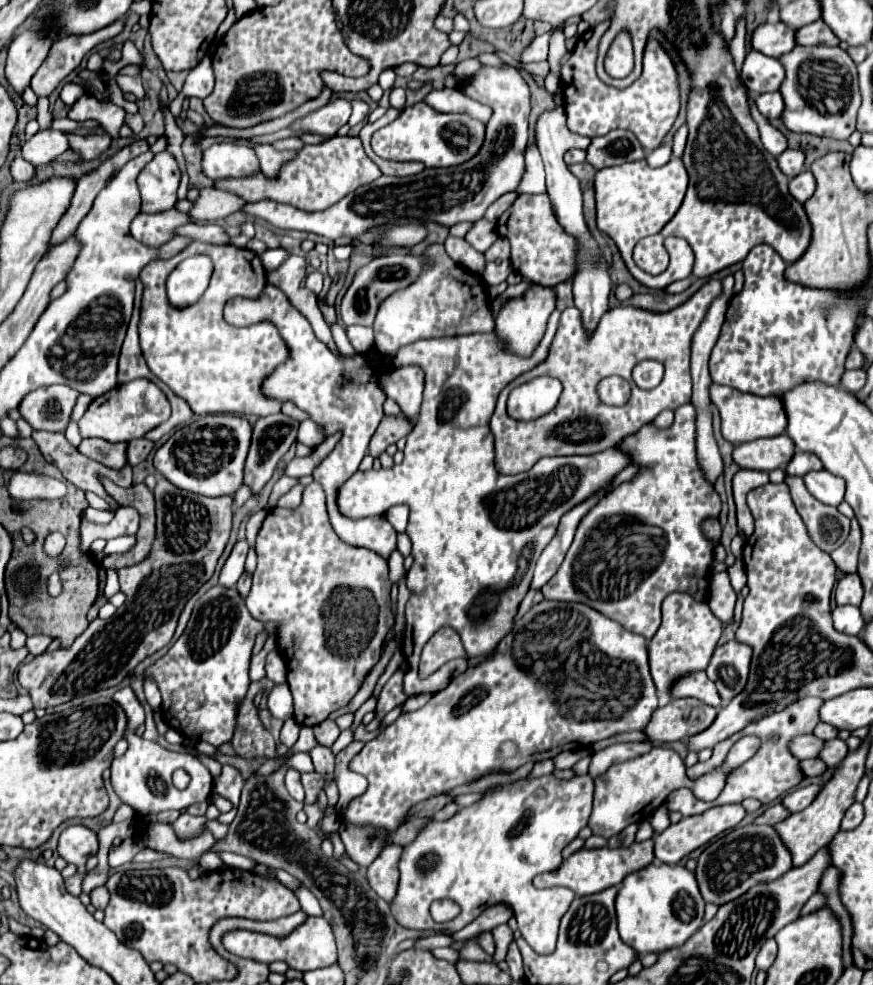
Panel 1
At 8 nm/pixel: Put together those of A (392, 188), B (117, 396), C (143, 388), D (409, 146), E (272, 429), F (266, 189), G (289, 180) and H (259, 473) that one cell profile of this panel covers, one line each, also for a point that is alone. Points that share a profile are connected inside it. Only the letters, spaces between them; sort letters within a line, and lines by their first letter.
A
B C
D
E H
F G

